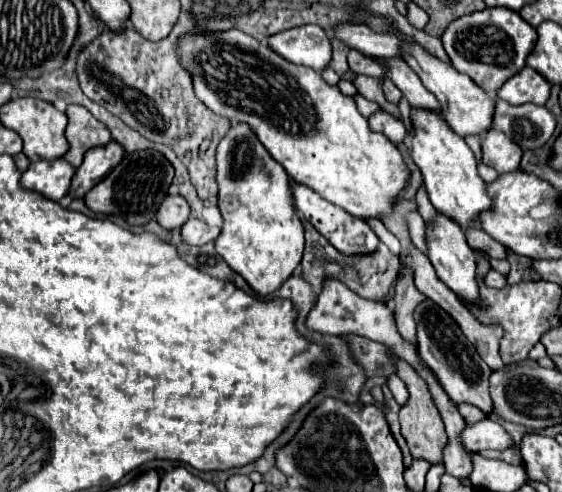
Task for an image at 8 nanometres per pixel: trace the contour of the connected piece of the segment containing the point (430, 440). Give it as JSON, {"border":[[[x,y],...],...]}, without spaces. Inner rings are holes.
{"border":[[[399,361],[397,367],[399,367],[397,375],[399,375],[401,381],[405,381],[405,385],[409,389],[409,395],[411,395],[409,403],[399,413],[401,435],[405,437],[413,459],[425,459],[431,465],[443,463],[443,447],[447,445],[447,433],[445,433],[445,427],[443,427],[443,421],[441,421],[441,415],[439,415],[439,411],[437,411],[437,407],[435,407],[435,403],[431,399],[429,387],[423,381],[423,377],[407,361]]]}

